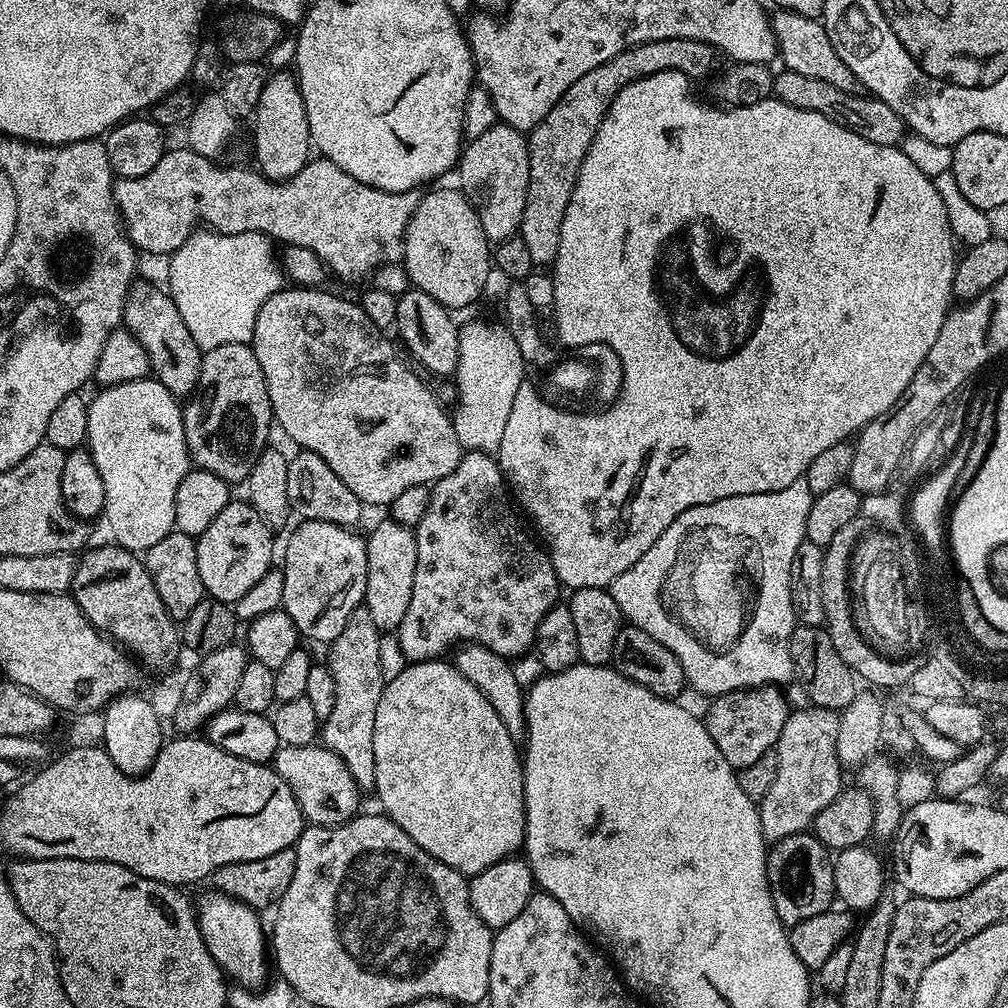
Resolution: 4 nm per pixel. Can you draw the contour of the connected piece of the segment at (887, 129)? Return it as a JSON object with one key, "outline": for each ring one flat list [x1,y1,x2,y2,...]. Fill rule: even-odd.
{"outline":[[787,70,775,73,772,82,772,96,782,101,786,106,794,106,798,110,810,110,814,114,822,114,866,138,870,142,878,142,878,146,897,147,906,135,906,125,886,102,882,102,877,96,856,92,843,92,830,82,818,82,818,78,806,78,806,74,794,74]]}

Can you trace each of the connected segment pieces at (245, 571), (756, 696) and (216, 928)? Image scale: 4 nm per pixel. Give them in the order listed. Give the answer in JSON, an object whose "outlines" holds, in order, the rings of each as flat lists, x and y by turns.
{"outlines":[[[233,499,226,505,222,514,218,514,218,518,214,518,214,522,210,522,210,526,206,526,206,530,196,540,198,574,202,574,205,593,211,599,220,600,229,606,235,605,236,600,242,598,242,594,246,594,246,590,250,590,250,586,254,586,254,582,258,582,258,578,262,578,262,574,266,574,274,564,272,560,273,529,269,528,266,521,252,509,251,504,243,499,240,500]],[[765,686,711,697,709,704,712,705,702,712,702,719,710,738,714,738,714,746,722,750,722,758,726,758,732,768,751,766,762,754,775,749,790,711,787,698,780,692,783,691,779,687]],[[209,890,200,904,198,900,200,933,210,954,237,985,249,990,259,989,269,979,270,952,266,947,266,928,260,925,260,916,257,909,238,902,232,896,225,896,223,892]]]}

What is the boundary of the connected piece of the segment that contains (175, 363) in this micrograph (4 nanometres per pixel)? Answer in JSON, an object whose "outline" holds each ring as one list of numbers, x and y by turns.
{"outline":[[133,283,124,300,123,327,142,342,151,375,178,398,187,398,196,391,196,383,200,381,202,349,194,342,186,322,182,322,182,314,178,314,178,306,174,306,171,295,163,287,140,283]]}

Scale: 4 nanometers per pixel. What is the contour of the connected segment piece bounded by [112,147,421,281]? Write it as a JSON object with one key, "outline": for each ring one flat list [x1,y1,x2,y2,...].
{"outline":[[169,147,164,157,150,170,138,178,120,178,113,183,112,197,120,211,120,218,132,245,141,253,153,252,167,257,186,242,186,238,197,231,196,224,207,226,211,231,226,234,261,232,273,242,281,245,293,244,314,250,327,271,344,280,364,280,373,275,384,264,403,261,406,226,414,214,421,198,419,191,387,192,374,186,358,182,346,170,334,166,334,162,323,158,312,158,298,174,289,180,270,180,255,167,216,168,215,159,204,156,195,147]]}

